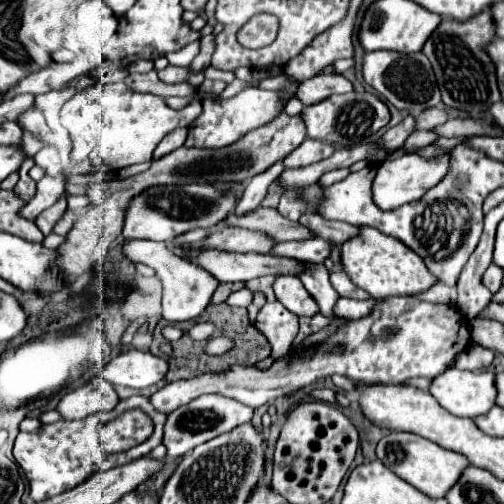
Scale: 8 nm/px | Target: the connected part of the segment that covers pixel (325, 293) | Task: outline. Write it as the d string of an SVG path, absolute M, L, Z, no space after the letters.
M309 264L307 270L303 274L299 274L303 286L307 288L307 292L315 298L315 302L319 304L319 312L327 318L333 316L333 308L335 302L339 300L339 294L335 294L333 286L329 284L329 272L323 264Z

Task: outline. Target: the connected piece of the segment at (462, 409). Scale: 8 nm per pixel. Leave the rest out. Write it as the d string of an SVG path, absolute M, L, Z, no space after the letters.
M449 368L433 380L429 392L451 414L475 418L495 406L495 374L489 370L467 372Z

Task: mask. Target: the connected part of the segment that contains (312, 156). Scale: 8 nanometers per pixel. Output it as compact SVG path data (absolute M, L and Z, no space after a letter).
M307 138L299 148L295 148L285 160L285 168L301 168L301 166L309 166L313 162L319 162L323 158L329 158L333 154L333 146L319 142L319 140L311 140Z

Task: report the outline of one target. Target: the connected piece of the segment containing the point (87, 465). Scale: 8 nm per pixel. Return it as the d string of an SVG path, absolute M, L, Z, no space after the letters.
M63 420L45 424L37 434L19 432L13 448L13 456L25 470L25 476L29 480L29 494L35 502L53 498L55 494L63 494L95 474L97 464L91 458L91 454L95 452L103 450L95 450L95 430L89 430L87 420Z

